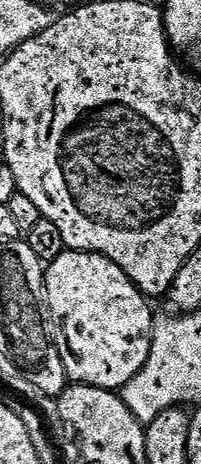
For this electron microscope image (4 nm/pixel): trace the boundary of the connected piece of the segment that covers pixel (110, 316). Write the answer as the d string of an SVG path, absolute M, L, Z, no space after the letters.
M66 249L54 262L48 263L45 271L45 300L47 314L57 321L61 335L55 341L59 356L63 360L66 379L82 386L94 386L114 392L124 391L141 369L151 352L155 313L150 299L125 275L123 268L115 264L104 254L86 254L83 250Z

